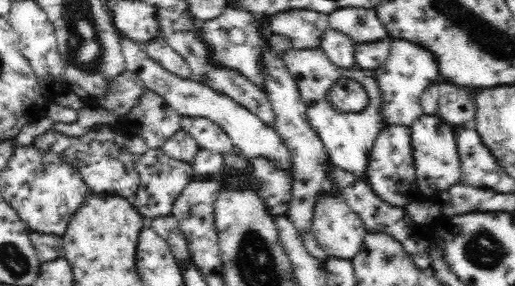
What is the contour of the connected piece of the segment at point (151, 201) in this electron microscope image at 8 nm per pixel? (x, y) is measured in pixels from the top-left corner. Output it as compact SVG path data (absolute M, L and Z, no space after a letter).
M149 148L145 154L133 161L133 166L140 175L133 204L148 223L158 217L171 216L174 200L179 193L188 183L200 178L193 173L190 163L168 157L160 148Z

